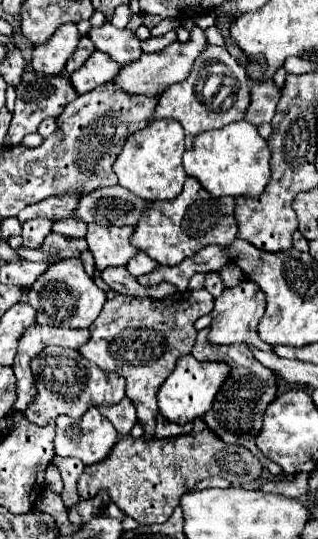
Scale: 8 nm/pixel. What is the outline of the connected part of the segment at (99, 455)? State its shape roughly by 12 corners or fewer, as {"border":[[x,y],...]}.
{"border":[[98,408],[56,420],[58,456],[90,466],[108,458],[118,434]]}

